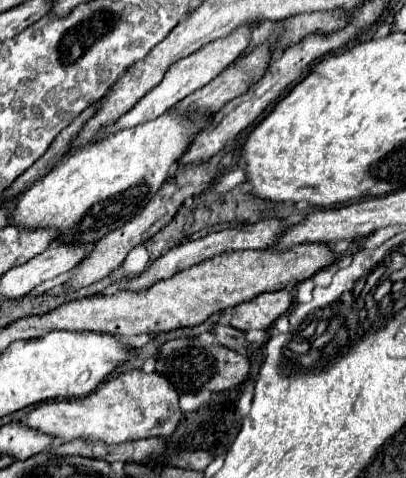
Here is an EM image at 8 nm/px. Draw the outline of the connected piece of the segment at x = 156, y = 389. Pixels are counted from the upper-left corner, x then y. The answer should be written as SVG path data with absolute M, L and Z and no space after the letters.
M131 369L99 385L99 389L87 397L41 403L27 417L23 417L23 423L39 429L41 433L55 435L61 443L83 437L87 441L103 441L111 445L147 437L169 437L177 429L181 417L179 393L167 377Z

